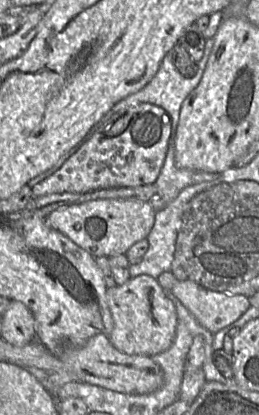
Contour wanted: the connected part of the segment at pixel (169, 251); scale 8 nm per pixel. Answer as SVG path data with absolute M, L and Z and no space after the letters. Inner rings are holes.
M217 179L188 186L168 205L157 209L154 225L146 237L148 249L138 264L130 265L130 277L147 274L157 278L161 273L170 270L186 205L196 195L216 184Z

